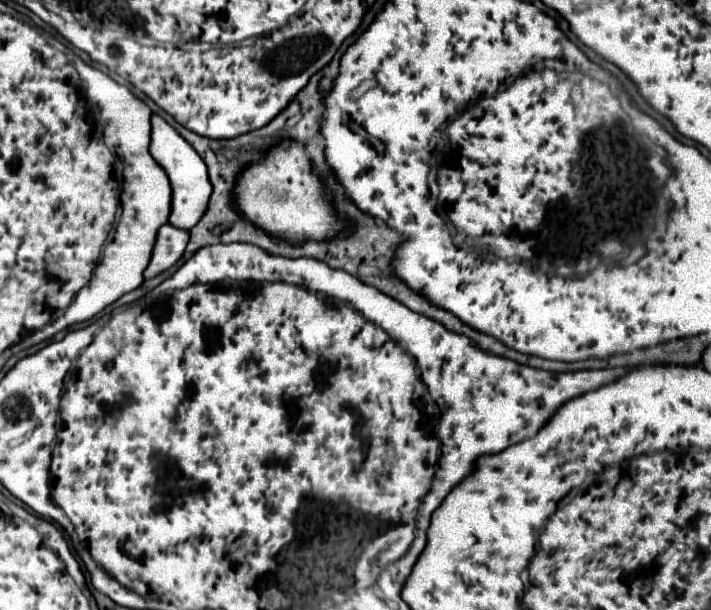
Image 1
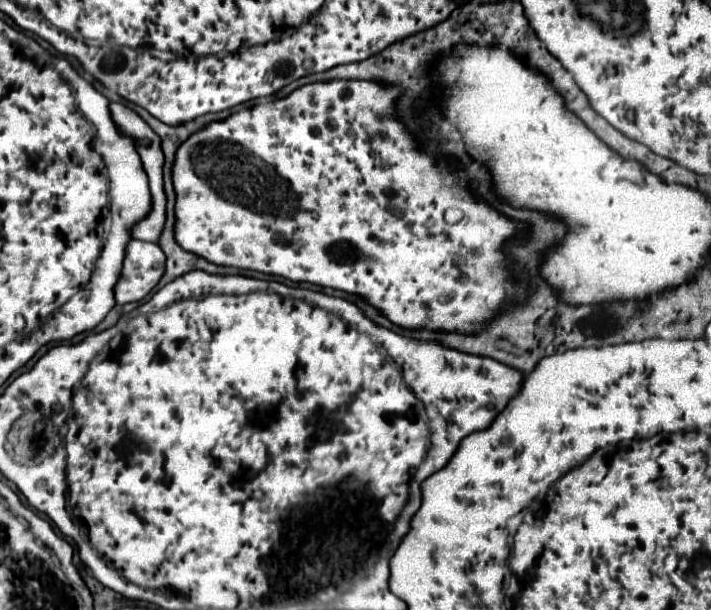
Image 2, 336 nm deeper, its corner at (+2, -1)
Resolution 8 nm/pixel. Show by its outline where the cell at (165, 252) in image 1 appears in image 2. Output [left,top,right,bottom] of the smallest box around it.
[113,240,165,304]

